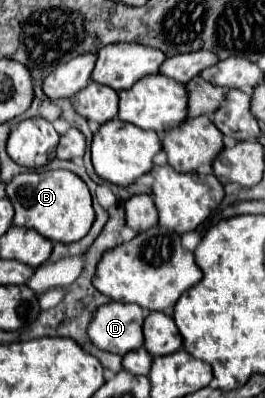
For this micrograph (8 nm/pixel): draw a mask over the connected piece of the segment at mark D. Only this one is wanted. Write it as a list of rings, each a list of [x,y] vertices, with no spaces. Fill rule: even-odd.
[[[109,301],[95,311],[87,333],[95,347],[109,353],[125,355],[131,349],[143,347],[141,327],[141,307]]]

